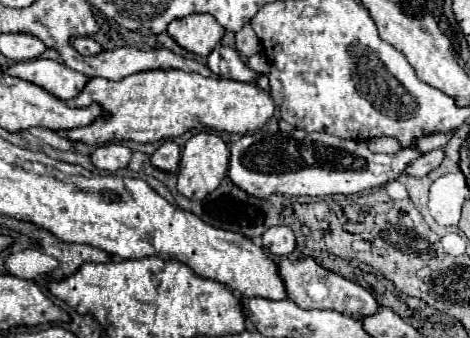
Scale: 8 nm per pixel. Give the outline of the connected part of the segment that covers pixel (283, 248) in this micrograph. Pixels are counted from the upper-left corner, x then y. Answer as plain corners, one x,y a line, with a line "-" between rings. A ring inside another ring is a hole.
273,226
263,234
263,248
273,256
289,256
295,250
295,234
289,226

